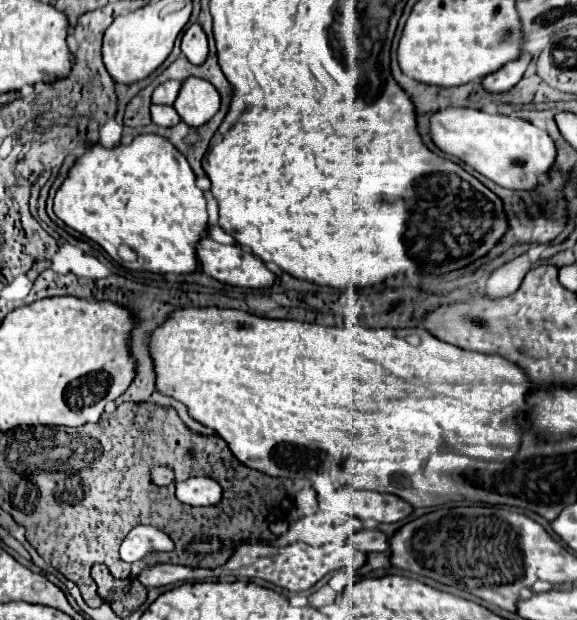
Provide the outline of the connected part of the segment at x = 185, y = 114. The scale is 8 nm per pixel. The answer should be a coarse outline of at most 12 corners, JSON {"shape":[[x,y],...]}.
{"shape":[[190,77],[174,109],[186,125],[206,125],[220,109],[212,83]]}

